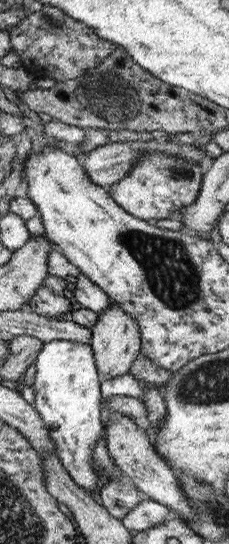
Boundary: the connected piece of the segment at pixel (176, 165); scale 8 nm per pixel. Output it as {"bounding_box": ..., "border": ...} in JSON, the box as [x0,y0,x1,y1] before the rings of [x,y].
{"bounding_box":[110,150,203,222],"border":[[[141,150],[142,157],[120,182],[113,183],[110,195],[121,208],[139,217],[140,220],[155,222],[178,216],[192,206],[200,195],[203,171],[199,163],[183,159],[179,155],[155,150]]]}

